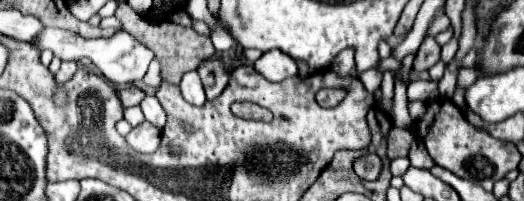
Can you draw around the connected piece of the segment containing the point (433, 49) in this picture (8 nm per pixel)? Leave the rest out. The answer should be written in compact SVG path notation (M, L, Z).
M424 38L420 50L416 52L416 58L414 58L414 70L424 72L424 70L432 68L438 60L440 60L440 44L434 38Z

